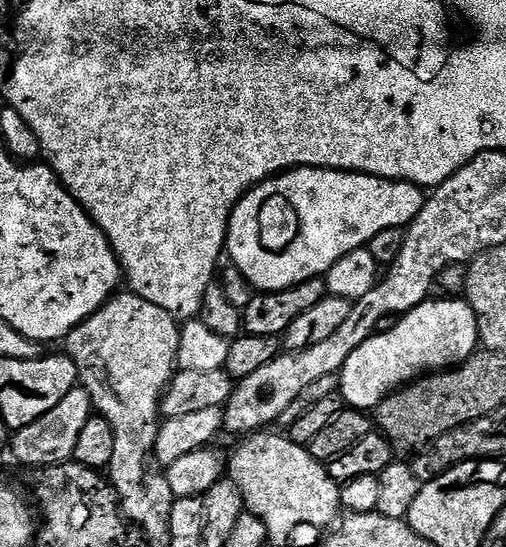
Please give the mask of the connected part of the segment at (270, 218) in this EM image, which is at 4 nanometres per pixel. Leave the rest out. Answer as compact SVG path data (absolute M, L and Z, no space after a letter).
M313 166L293 168L260 182L236 203L236 207L232 210L232 219L228 221L226 254L227 257L232 257L229 258L231 265L237 266L242 272L242 276L246 276L246 280L250 280L250 284L257 291L288 290L292 286L302 284L311 278L327 275L328 270L334 264L338 264L338 260L342 260L342 256L346 256L355 250L365 249L368 242L374 240L374 236L378 236L378 232L386 232L386 228L394 228L395 226L407 227L418 216L418 212L423 208L425 201L425 191L412 182L393 182L391 178L376 178L373 174L357 174L350 170L319 170Z

